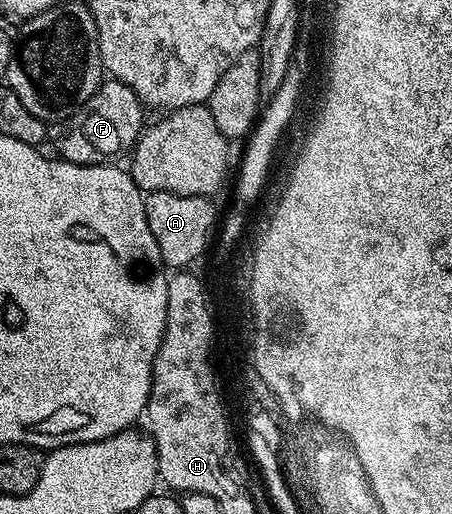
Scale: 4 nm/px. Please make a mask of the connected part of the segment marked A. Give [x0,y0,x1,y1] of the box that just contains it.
[146,191,217,269]

